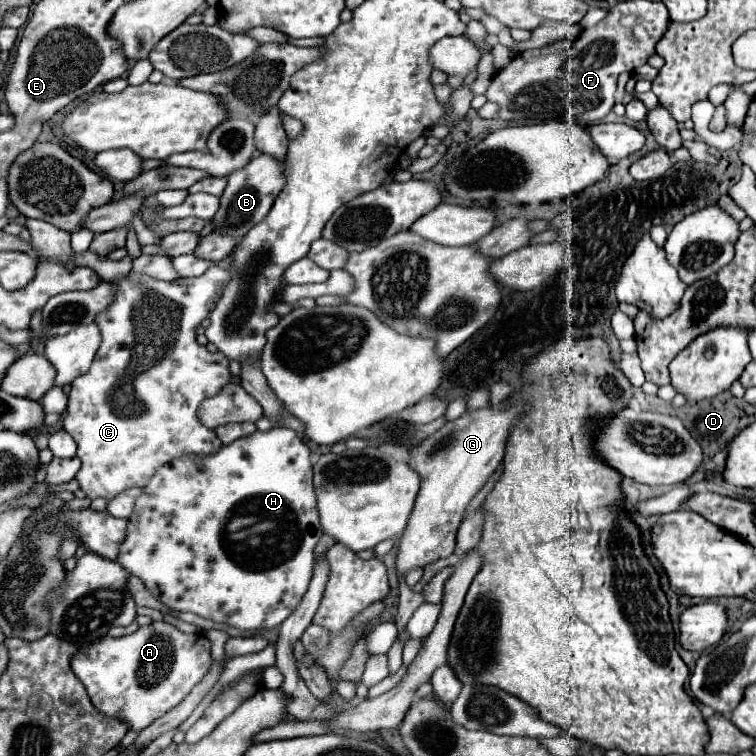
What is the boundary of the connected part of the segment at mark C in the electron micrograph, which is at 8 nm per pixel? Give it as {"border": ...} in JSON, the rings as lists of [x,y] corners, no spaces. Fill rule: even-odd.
{"border":[[[231,256],[221,260],[221,262],[217,262],[217,264],[213,264],[203,276],[175,280],[179,284],[155,280],[151,276],[143,276],[141,272],[133,272],[133,270],[127,276],[115,278],[111,282],[111,286],[115,288],[113,300],[103,312],[99,312],[99,316],[95,316],[95,324],[99,326],[99,332],[101,332],[101,346],[99,346],[99,350],[97,350],[97,354],[93,358],[93,364],[91,364],[89,372],[73,380],[71,394],[69,394],[69,406],[67,406],[67,412],[63,416],[63,430],[67,430],[73,436],[73,440],[77,442],[77,456],[81,458],[81,472],[77,472],[75,480],[79,482],[81,490],[87,494],[89,500],[105,498],[109,502],[117,494],[121,494],[123,490],[133,488],[131,484],[147,484],[147,480],[151,480],[151,476],[157,472],[157,468],[161,468],[163,464],[169,464],[175,458],[183,458],[183,456],[191,456],[191,454],[193,456],[209,456],[209,454],[215,454],[221,448],[221,440],[215,436],[215,430],[203,426],[201,420],[197,420],[197,410],[203,404],[203,400],[219,394],[231,382],[231,370],[229,370],[229,360],[221,352],[211,354],[207,348],[197,344],[197,326],[209,316],[209,312],[213,310],[215,302],[221,298],[221,290],[229,282],[227,280],[229,274],[231,274]]]}

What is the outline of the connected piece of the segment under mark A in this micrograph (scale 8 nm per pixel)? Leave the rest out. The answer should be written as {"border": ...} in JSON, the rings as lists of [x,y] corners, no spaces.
{"border":[[[155,620],[129,636],[105,636],[79,648],[71,658],[71,670],[83,682],[95,708],[125,720],[131,730],[143,730],[175,708],[207,674],[211,662],[211,640],[205,634],[185,634],[163,620]]]}

